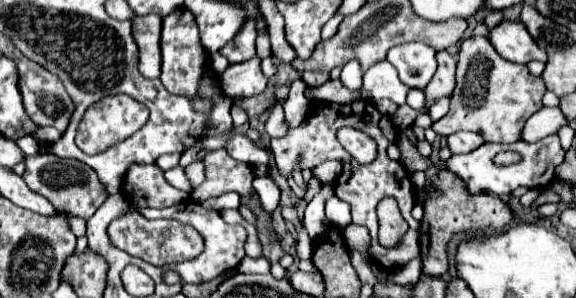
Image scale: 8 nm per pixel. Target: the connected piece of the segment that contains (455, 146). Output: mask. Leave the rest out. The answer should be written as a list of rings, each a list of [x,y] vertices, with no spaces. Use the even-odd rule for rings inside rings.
[[[459,131],[447,137],[447,145],[451,153],[469,153],[477,147],[481,147],[485,141],[479,133],[469,133],[469,131]]]

